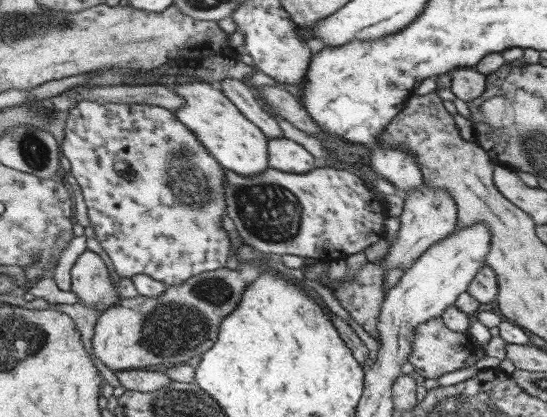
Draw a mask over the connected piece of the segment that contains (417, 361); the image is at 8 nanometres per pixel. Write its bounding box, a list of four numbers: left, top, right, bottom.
[407,317,475,380]

